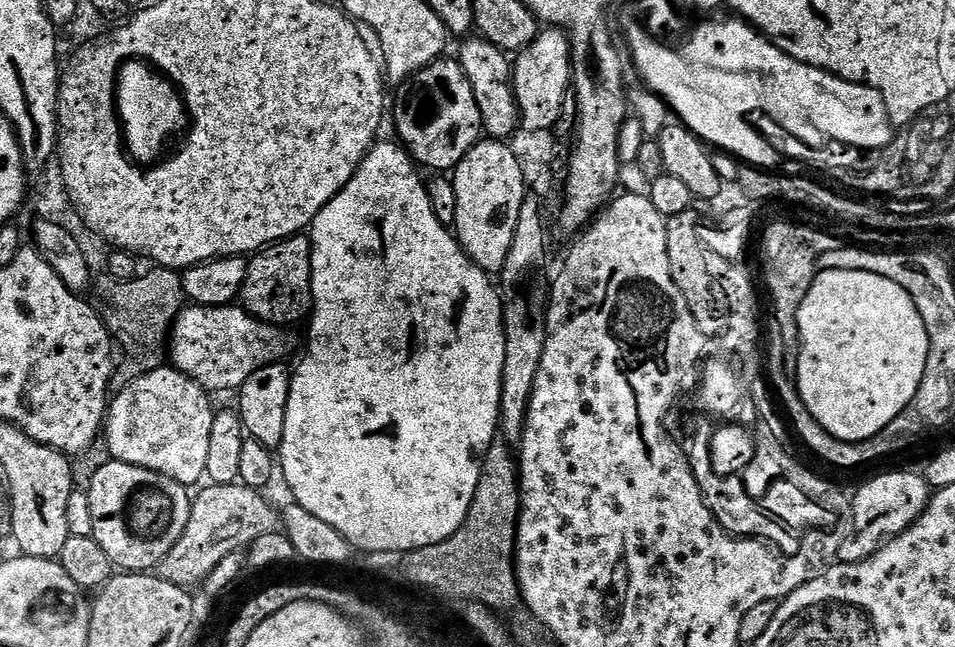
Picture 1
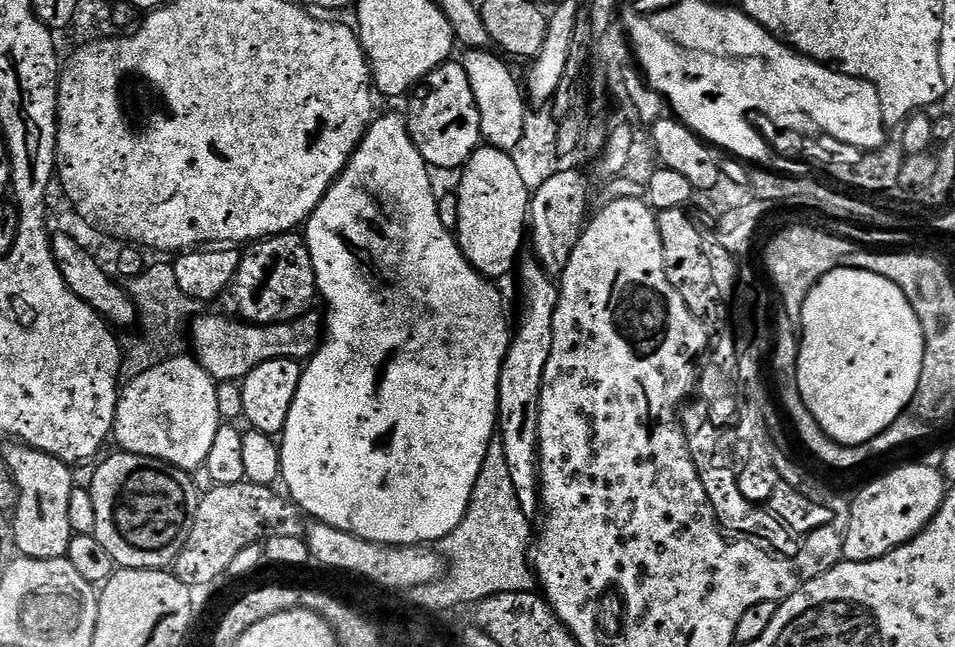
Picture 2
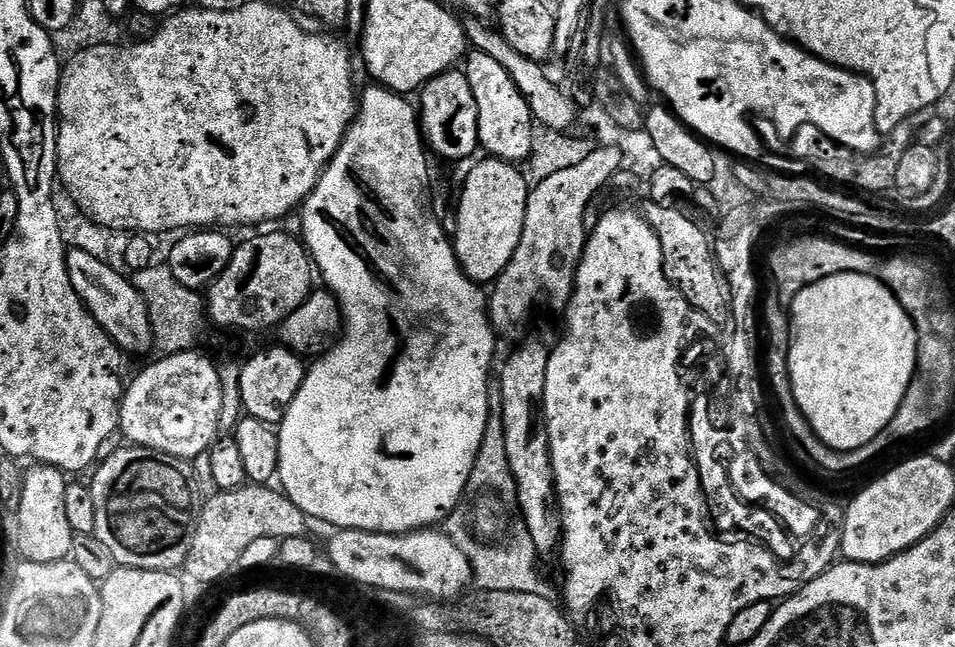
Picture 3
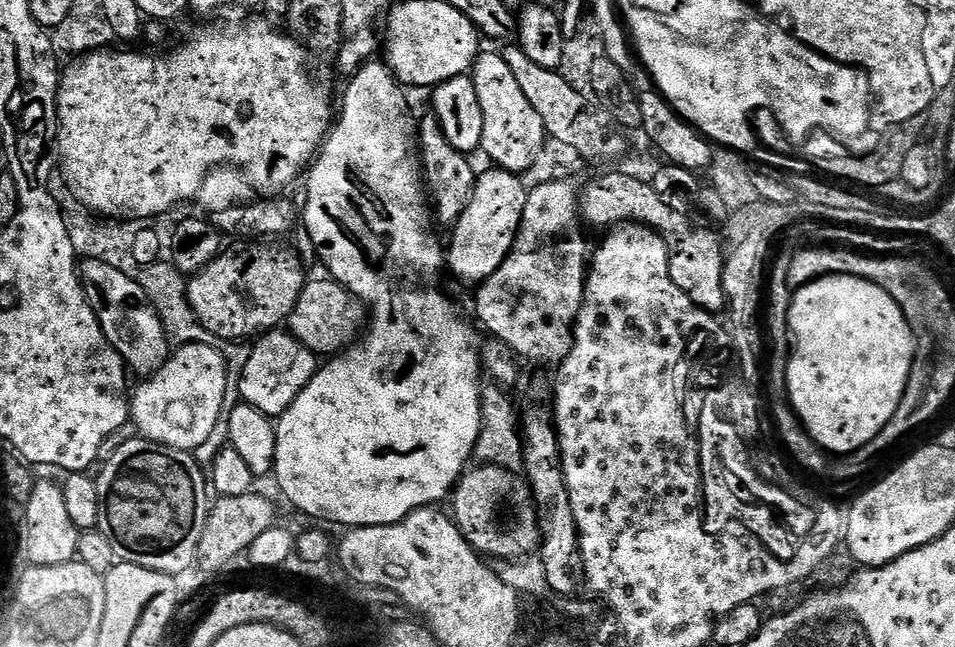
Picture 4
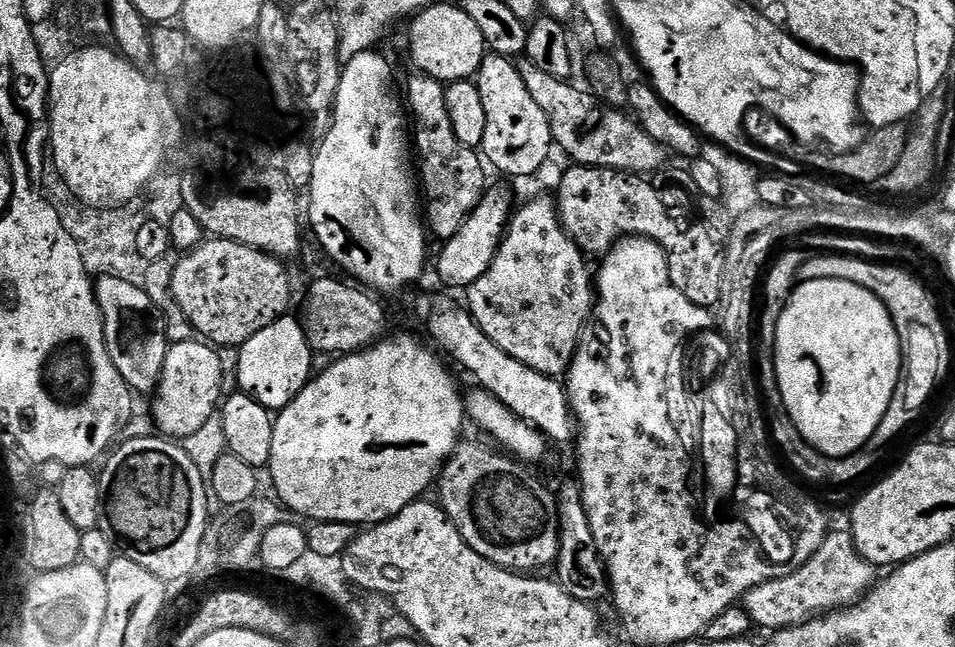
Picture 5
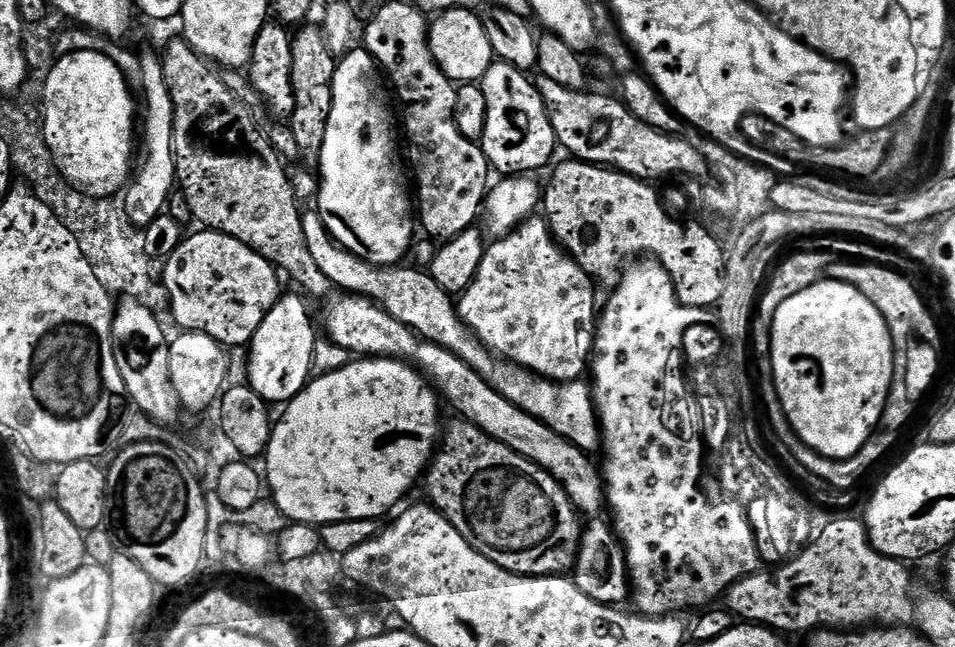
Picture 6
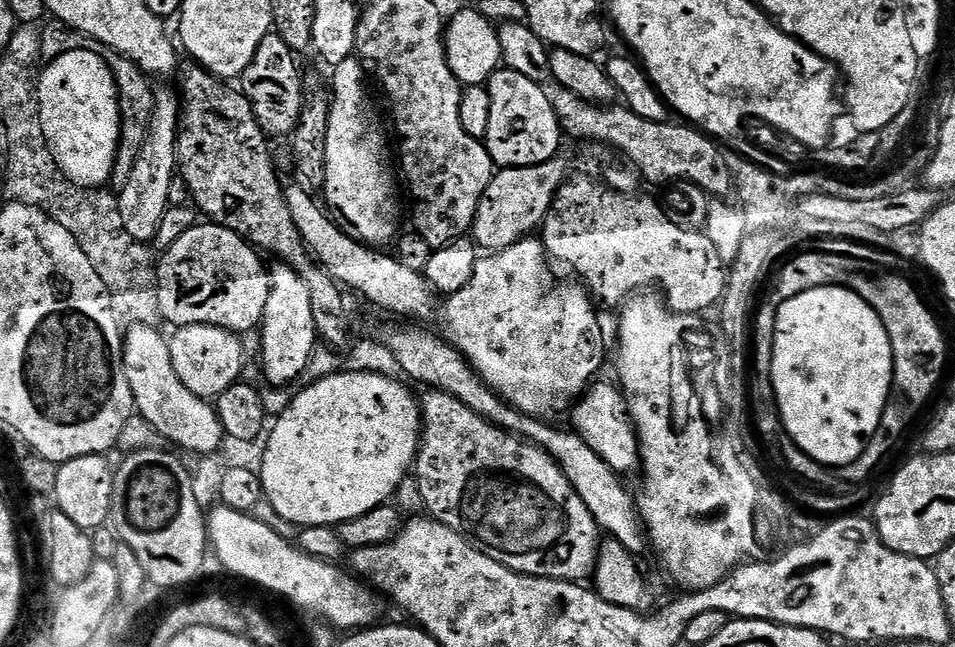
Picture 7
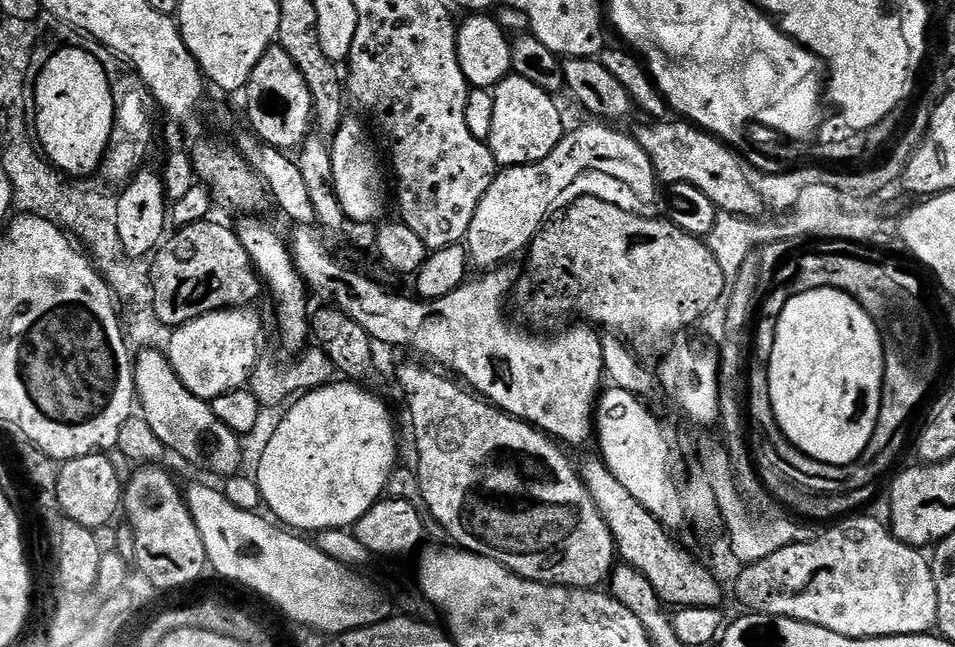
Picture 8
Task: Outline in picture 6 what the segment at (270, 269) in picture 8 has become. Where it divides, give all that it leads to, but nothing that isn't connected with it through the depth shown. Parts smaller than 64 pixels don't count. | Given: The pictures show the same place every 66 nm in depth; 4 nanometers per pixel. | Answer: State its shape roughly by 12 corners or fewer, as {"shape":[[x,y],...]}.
{"shape":[[281,295],[250,345],[246,383],[269,406],[308,387],[318,332]]}

